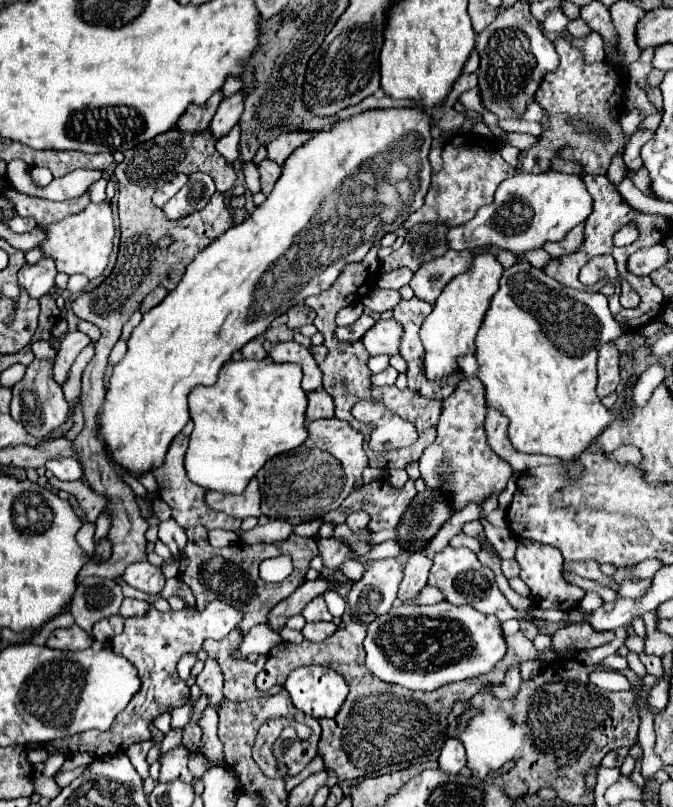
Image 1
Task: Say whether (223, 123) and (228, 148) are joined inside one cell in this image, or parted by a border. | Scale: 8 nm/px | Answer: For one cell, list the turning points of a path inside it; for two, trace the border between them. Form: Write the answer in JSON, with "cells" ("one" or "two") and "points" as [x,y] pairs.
{"cells":"two","points":[[217,141],[220,138],[227,136],[230,133],[230,130],[232,130],[232,128],[234,128],[236,124],[239,124]]}

